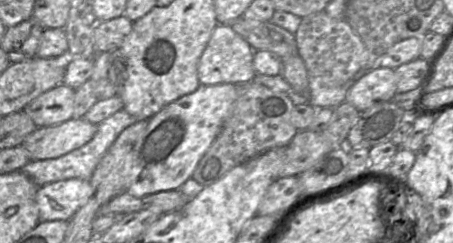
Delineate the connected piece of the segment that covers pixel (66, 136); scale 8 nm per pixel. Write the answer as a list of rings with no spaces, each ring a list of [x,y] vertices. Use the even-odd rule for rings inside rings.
[[[72,118],[58,125],[37,128],[24,139],[22,145],[31,153],[33,161],[54,159],[84,146],[94,137],[96,132],[97,125],[84,118]]]

